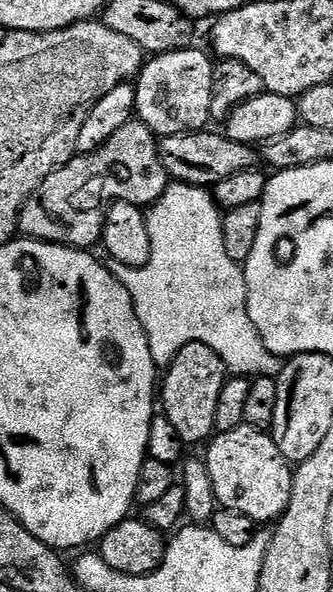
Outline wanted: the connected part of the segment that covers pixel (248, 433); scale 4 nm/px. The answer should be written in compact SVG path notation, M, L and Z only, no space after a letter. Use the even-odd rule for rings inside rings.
M244 423L235 430L214 435L205 450L203 459L220 507L239 510L239 514L247 514L259 526L280 520L291 502L293 468L279 454L279 446L275 446L268 431Z

